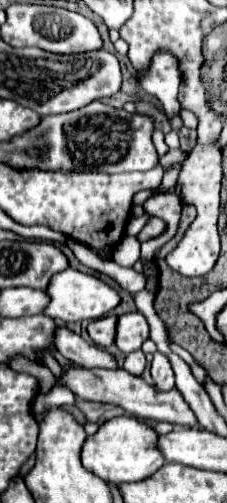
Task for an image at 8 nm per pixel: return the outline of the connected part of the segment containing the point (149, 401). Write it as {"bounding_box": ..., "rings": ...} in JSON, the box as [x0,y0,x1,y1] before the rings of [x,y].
{"bounding_box":[54,366,198,428],"rings":[[[70,366],[70,368],[62,370],[60,376],[56,376],[54,386],[64,386],[74,396],[84,398],[84,400],[120,406],[120,408],[128,410],[130,414],[134,414],[134,416],[138,416],[142,420],[170,422],[170,424],[178,424],[178,426],[184,426],[184,428],[198,426],[194,412],[190,410],[190,406],[186,404],[186,400],[182,400],[182,394],[176,388],[170,390],[170,392],[156,392],[154,386],[146,384],[138,376],[128,374],[122,368],[106,370],[106,368],[74,368],[74,366]]]}

